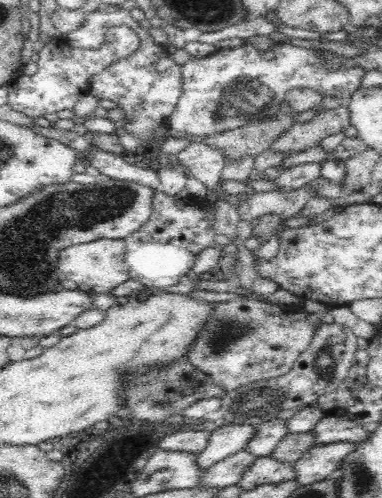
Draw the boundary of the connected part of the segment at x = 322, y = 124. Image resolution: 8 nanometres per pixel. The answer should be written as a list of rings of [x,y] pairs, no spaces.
[[[346,102],[333,109],[324,109],[311,120],[295,123],[285,131],[269,149],[283,153],[303,152],[307,148],[318,145],[323,138],[342,132],[351,125],[350,112]]]

